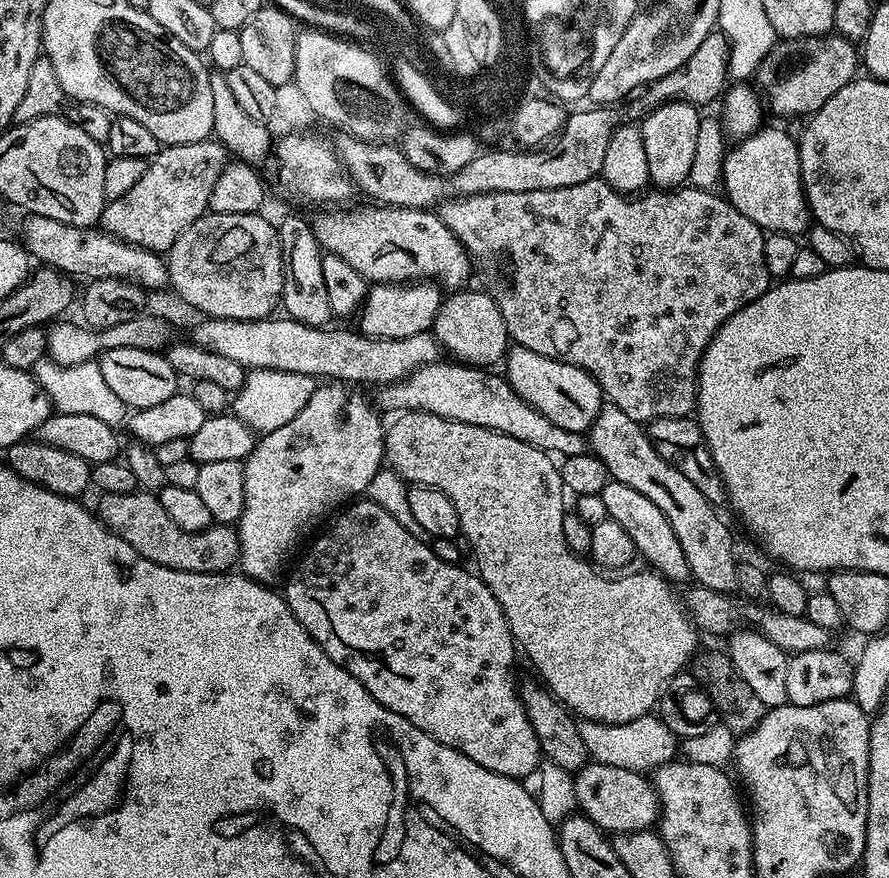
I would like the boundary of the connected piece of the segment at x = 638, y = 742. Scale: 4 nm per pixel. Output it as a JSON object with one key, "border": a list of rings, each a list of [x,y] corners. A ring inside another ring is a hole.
{"border":[[[656,714],[625,724],[596,724],[592,720],[585,720],[580,724],[580,733],[582,742],[586,742],[589,757],[597,764],[618,764],[632,772],[643,773],[669,764],[678,756],[678,738]]]}

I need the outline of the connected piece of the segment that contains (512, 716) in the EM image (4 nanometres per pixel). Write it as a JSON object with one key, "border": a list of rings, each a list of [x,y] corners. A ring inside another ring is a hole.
{"border":[[[357,499],[349,503],[336,518],[337,520],[309,546],[308,553],[293,570],[288,585],[282,588],[282,595],[287,600],[294,618],[302,622],[304,629],[311,634],[314,642],[318,642],[320,649],[331,660],[338,662],[338,666],[354,674],[354,678],[358,678],[358,682],[366,686],[366,690],[379,704],[394,710],[394,714],[402,714],[402,718],[418,726],[418,730],[430,734],[430,738],[442,742],[442,746],[450,746],[466,754],[466,758],[474,758],[478,766],[486,766],[486,770],[494,770],[494,774],[509,776],[518,781],[535,768],[539,768],[542,763],[540,740],[534,734],[534,726],[530,726],[530,718],[526,714],[523,702],[520,701],[518,680],[512,677],[511,664],[515,662],[516,656],[518,657],[518,645],[513,640],[510,626],[502,614],[502,606],[498,606],[494,594],[490,594],[490,590],[479,575],[472,570],[467,572],[460,564],[442,562],[442,558],[434,554],[432,547],[418,542],[418,538],[414,538],[414,534],[410,534],[406,526],[399,524],[389,512],[382,510],[382,506],[378,506],[378,502],[373,500]]]}

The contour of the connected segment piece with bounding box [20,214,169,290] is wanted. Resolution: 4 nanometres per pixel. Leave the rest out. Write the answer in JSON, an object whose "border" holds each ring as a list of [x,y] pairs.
{"border":[[[31,214],[25,215],[23,219],[24,225],[20,228],[21,234],[24,235],[22,247],[33,261],[40,260],[36,262],[41,265],[54,268],[57,272],[64,272],[77,281],[118,278],[128,280],[131,284],[139,284],[145,290],[169,287],[168,265],[161,253],[122,242],[118,237],[96,226],[70,226],[54,218],[42,218]]]}

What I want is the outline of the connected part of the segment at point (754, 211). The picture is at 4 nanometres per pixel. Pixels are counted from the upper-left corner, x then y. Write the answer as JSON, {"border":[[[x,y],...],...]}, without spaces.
{"border":[[[761,127],[752,136],[745,136],[724,156],[723,195],[750,222],[769,233],[804,234],[810,227],[808,199],[804,196],[804,185],[800,183],[800,146],[795,135],[783,132],[780,128]]]}

